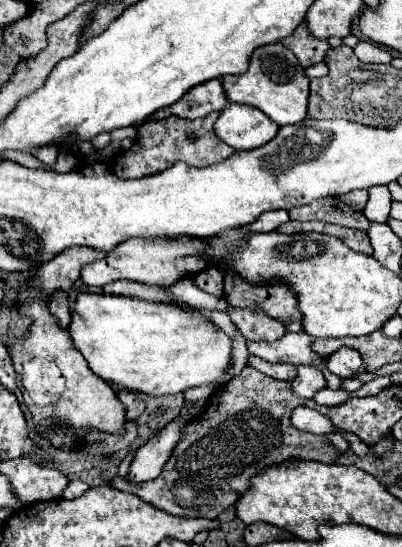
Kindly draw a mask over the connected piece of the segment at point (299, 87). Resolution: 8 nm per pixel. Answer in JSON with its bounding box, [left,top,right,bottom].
[222,42,310,124]

